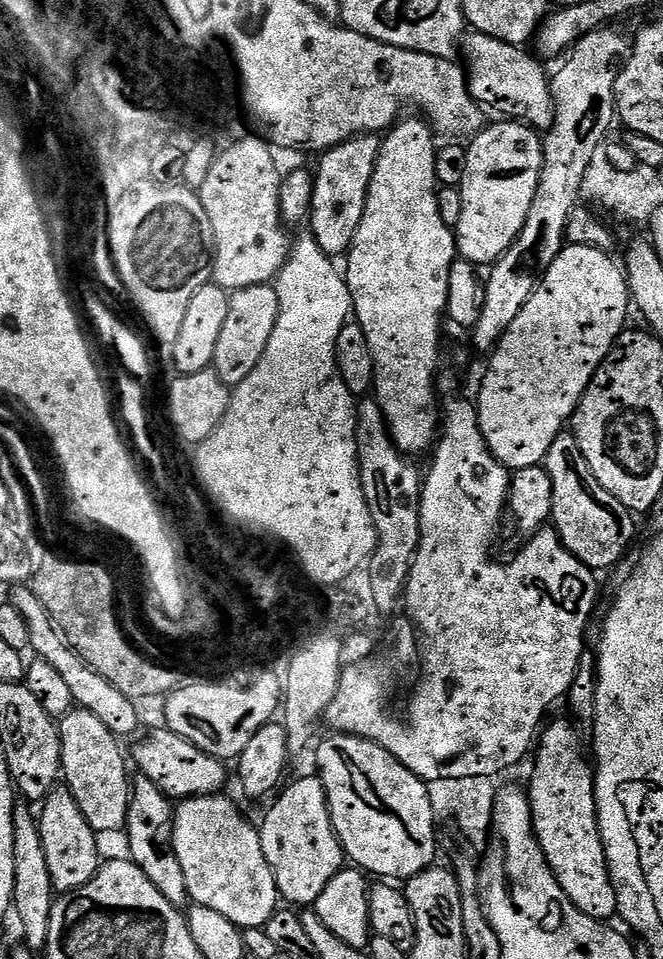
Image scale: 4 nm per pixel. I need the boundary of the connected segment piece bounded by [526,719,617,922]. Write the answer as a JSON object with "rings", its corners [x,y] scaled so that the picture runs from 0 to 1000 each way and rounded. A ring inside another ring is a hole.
{"rings":[[[857,751],[828,754],[813,764],[805,780],[808,798],[802,801],[802,814],[793,818],[802,842],[802,863],[854,936],[860,936],[878,953],[917,961],[925,958],[922,955],[931,954],[929,929],[917,910],[914,886],[899,852],[899,806],[882,773],[879,776],[869,764],[870,756]]]}

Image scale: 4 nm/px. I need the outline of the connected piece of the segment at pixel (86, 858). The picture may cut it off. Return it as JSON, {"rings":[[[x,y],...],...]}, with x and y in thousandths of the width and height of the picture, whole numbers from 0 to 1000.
{"rings":[[[101,820],[80,822],[78,827],[65,834],[62,843],[66,844],[59,844],[57,858],[63,882],[69,886],[69,903],[75,903],[80,927],[95,932],[130,924],[130,920],[142,916],[154,900],[151,884],[145,881],[146,868],[133,860],[124,845],[118,845],[118,836],[112,836]]]}

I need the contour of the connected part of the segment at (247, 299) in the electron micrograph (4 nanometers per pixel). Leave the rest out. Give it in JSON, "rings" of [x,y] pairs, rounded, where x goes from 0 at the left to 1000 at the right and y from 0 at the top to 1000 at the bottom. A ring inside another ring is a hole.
{"rings":[[[409,295],[357,300],[348,306],[347,323],[320,374],[320,384],[336,400],[354,403],[377,394],[383,382],[389,382],[389,373],[401,366],[401,357],[407,357],[413,336],[419,336],[419,307]]]}

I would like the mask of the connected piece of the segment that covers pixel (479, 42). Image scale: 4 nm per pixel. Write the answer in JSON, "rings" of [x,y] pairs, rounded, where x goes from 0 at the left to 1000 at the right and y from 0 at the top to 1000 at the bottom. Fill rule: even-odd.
{"rings":[[[716,31],[697,42],[698,70],[703,72],[706,95],[732,114],[756,117],[756,122],[789,127],[819,140],[836,127],[836,106],[828,76],[813,62],[786,47],[757,44]],[[814,67],[817,68],[814,68]]]}

